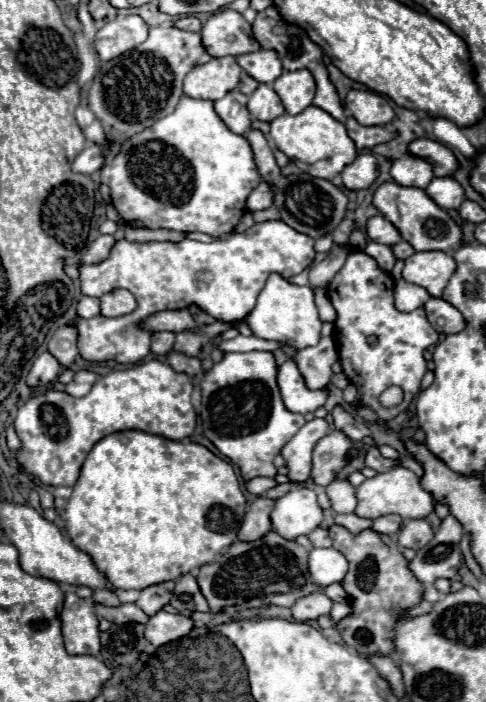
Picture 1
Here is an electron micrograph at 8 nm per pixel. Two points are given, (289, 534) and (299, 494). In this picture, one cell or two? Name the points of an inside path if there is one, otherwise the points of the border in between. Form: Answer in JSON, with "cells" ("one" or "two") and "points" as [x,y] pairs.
{"cells":"one","points":[[291,529]]}

